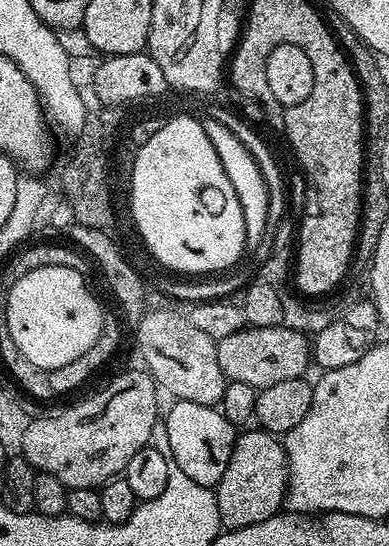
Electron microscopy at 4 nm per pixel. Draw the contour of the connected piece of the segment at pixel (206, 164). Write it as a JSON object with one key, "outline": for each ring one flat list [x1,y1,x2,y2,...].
{"outline":[[170,117,148,143,137,146,136,150,133,214,142,227,144,240,150,241,149,256,175,269,178,275,214,275,237,266,234,264,246,249,244,215,216,150,208,141,203,122,194,117]]}

